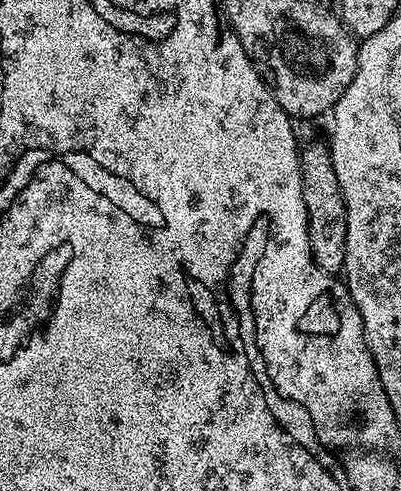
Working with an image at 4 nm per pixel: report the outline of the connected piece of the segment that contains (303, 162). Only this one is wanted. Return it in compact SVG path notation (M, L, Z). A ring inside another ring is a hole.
M312 142L300 152L300 179L302 180L302 200L306 204L308 235L312 259L327 274L339 275L344 268L346 252L346 204L338 184L338 176L332 163L332 152L327 145Z

